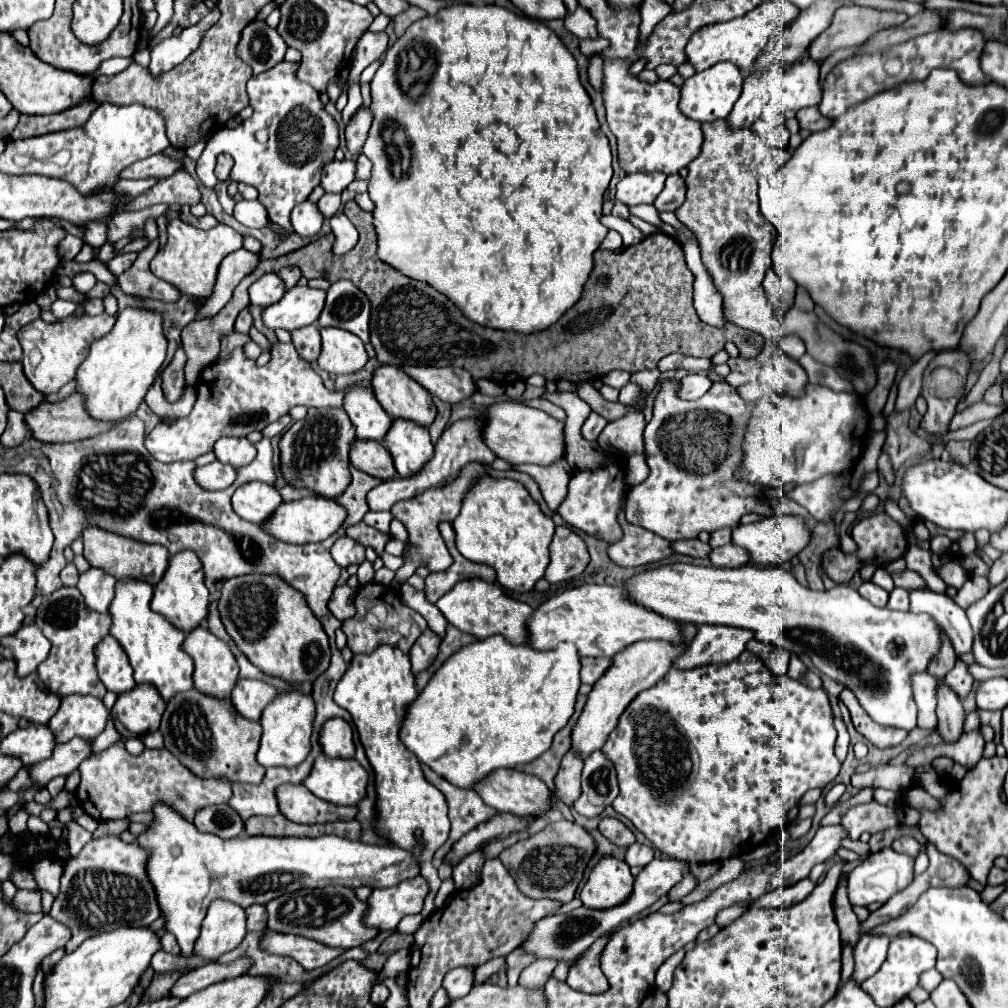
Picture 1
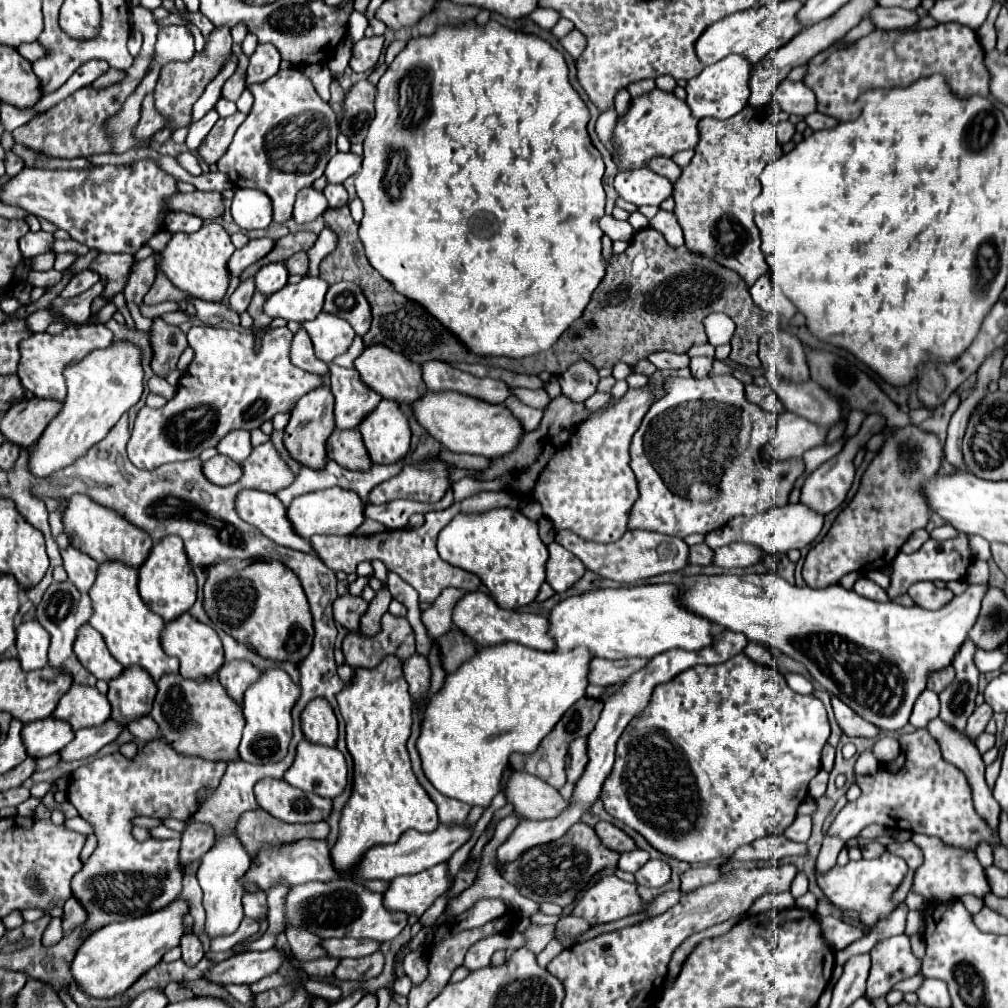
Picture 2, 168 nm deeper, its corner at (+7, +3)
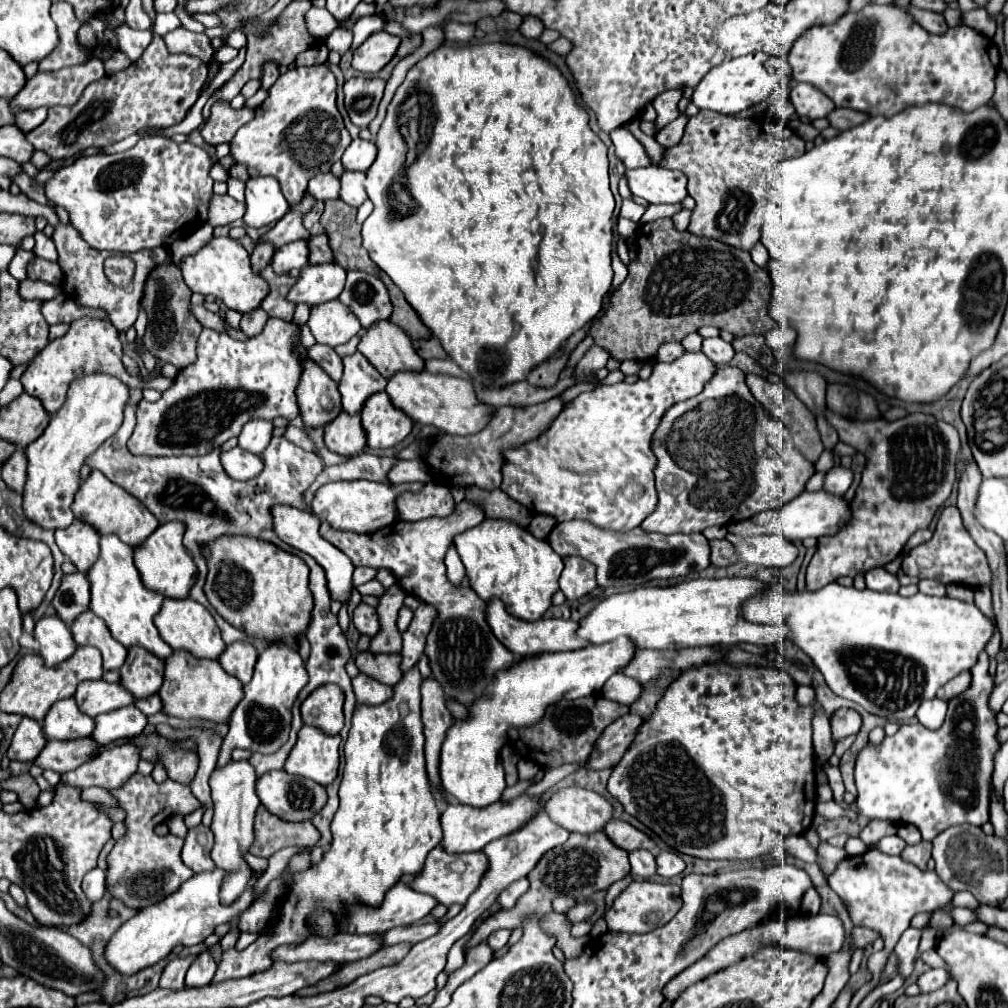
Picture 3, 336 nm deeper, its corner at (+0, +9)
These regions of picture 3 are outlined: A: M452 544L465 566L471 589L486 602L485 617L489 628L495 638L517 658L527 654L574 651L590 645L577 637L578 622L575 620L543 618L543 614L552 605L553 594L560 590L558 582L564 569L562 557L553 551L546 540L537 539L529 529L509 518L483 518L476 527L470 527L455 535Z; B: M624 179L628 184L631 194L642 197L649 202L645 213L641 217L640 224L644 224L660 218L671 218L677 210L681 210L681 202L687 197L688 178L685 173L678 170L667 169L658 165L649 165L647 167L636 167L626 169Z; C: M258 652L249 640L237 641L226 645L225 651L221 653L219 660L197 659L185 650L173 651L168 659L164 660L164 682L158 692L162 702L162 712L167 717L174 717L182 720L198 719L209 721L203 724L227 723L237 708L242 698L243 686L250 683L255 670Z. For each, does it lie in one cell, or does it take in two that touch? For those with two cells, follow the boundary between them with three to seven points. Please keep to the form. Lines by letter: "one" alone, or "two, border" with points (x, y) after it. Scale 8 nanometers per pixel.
A: two, border (486, 602), (495, 597), (510, 614), (530, 621), (542, 618)
B: two, border (650, 204), (665, 203), (679, 204)
C: two, border (218, 660), (224, 670), (234, 675), (243, 684)

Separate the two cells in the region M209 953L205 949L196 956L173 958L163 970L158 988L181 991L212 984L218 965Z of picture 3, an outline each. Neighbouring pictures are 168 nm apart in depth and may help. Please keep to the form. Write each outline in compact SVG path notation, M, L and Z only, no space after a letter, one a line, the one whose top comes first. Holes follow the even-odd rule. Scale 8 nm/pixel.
M205 949L196 955L185 977L186 988L204 987L212 984L218 965L209 953Z
M196 956L176 957L167 963L163 970L158 988L171 989L171 991L181 991L186 988L185 977L191 963Z

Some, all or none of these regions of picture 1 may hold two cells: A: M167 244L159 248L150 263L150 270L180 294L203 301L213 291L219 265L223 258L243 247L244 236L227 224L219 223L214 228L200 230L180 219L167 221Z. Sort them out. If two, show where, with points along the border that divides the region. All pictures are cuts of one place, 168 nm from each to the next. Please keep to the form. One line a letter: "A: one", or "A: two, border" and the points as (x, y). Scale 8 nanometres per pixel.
A: one

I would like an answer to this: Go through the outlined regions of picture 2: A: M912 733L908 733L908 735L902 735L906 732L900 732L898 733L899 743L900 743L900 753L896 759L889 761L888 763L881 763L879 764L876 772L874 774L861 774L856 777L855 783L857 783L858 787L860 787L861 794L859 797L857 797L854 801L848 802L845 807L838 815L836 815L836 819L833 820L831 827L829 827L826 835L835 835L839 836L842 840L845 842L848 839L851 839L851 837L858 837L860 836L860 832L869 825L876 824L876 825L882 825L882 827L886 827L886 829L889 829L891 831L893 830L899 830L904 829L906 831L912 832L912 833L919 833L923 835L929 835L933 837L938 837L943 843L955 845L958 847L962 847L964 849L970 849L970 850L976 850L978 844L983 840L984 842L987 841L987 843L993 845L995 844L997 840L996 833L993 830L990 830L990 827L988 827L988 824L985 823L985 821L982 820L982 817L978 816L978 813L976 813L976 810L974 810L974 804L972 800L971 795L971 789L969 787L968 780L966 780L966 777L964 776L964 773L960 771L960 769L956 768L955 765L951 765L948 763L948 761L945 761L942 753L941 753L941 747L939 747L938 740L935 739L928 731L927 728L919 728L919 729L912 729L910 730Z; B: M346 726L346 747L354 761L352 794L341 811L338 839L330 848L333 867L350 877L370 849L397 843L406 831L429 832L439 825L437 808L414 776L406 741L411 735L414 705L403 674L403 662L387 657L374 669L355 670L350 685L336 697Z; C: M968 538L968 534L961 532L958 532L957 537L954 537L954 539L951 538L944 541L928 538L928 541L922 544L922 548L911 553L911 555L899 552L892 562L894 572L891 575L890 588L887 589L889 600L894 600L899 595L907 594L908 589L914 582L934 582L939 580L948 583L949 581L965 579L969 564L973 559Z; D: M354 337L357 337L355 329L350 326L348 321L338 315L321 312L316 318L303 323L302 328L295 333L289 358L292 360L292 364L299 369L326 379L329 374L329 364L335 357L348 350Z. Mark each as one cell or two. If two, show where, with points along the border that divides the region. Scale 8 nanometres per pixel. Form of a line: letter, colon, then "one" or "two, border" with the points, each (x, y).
A: one
B: one
C: one
D: two, border (302, 328), (311, 341), (314, 353), (328, 364)

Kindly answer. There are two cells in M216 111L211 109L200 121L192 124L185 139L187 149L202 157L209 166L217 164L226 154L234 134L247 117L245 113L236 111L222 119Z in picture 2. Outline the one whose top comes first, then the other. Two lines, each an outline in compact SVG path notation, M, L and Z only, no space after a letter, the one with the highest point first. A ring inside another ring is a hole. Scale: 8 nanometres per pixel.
M215 108L211 109L205 116L202 116L200 121L191 125L185 139L185 145L187 145L187 149L192 153L197 154L199 145L202 144L207 133L210 133L214 124L219 121L220 115L216 111Z
M236 111L226 119L219 118L219 121L214 124L210 133L207 133L206 138L197 149L197 154L207 165L217 164L218 160L226 154L234 134L246 120L246 117L245 113Z

